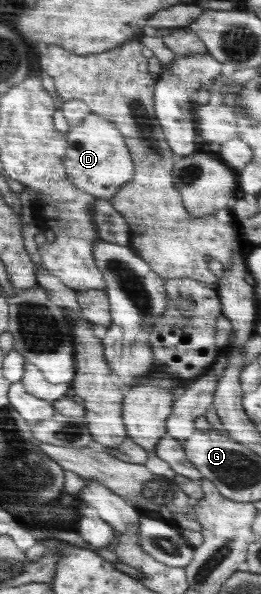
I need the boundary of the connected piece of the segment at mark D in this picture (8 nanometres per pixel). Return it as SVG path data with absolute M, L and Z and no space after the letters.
M91 113L83 119L81 125L69 129L66 139L69 146L66 151L65 169L70 180L81 188L81 191L109 200L124 183L131 181L132 175L135 174L135 161L124 134L113 122Z

